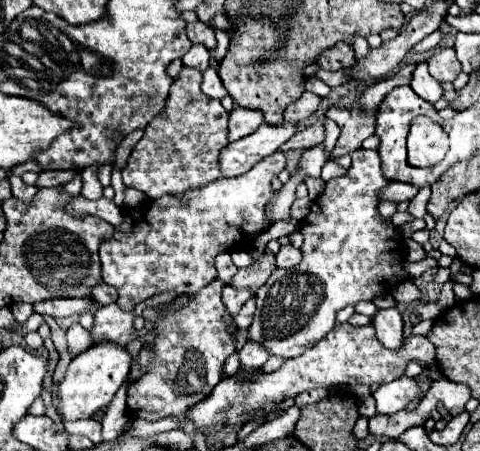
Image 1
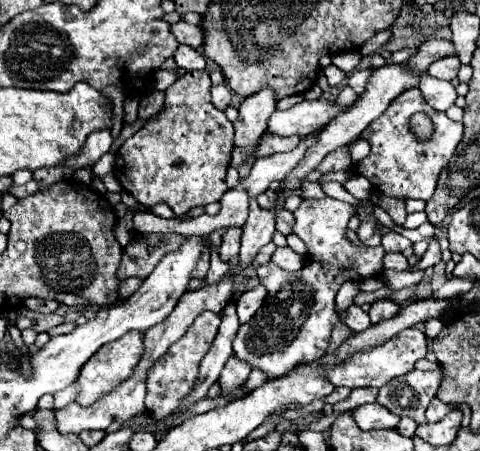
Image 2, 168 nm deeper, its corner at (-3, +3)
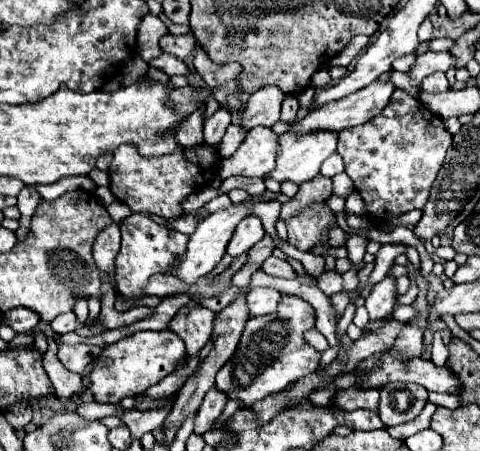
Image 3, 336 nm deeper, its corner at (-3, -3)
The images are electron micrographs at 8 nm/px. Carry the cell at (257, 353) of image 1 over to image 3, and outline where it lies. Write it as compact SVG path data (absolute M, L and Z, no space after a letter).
M211 388L211 390L207 392L203 404L201 404L199 410L197 410L193 432L195 432L195 434L205 434L207 426L211 426L211 422L217 420L217 416L223 412L225 404L227 404L227 396L221 394L221 392L217 392L215 388Z

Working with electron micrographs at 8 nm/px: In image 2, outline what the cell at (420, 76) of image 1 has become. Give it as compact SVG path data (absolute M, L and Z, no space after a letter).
M427 72L419 76L419 86L417 88L421 90L425 102L435 110L447 110L457 98L457 92L451 86L451 82L433 78Z

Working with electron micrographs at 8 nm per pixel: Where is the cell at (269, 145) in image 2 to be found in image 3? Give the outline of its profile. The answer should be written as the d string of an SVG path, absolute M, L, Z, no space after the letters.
M255 126L249 130L247 138L241 142L235 154L223 160L223 166L219 166L219 176L223 180L229 176L265 178L275 168L275 158L277 134L271 128Z

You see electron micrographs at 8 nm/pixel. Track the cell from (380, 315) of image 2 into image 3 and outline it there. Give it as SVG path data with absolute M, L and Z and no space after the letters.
M385 276L381 282L377 282L371 290L371 294L365 300L365 308L369 310L371 320L387 318L393 310L393 304L397 300L397 280Z

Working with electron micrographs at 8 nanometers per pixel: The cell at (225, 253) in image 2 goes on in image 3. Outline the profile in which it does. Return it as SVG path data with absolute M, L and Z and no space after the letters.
M257 216L245 218L243 222L239 222L229 246L227 246L227 254L231 256L241 256L245 254L253 244L257 244L261 238L265 236L265 230L261 226L261 220Z

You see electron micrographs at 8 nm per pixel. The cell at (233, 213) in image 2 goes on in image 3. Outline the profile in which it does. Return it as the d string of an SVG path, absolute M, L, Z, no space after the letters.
M265 86L253 92L243 110L243 128L251 130L255 126L273 126L279 120L283 98L285 94L275 86Z

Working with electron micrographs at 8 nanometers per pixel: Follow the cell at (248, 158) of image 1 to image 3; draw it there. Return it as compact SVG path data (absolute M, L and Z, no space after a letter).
M373 82L371 86L355 94L349 94L347 98L329 102L323 108L307 114L299 124L293 126L291 132L315 132L315 130L341 132L345 128L365 124L387 106L393 92L395 92L393 82Z

